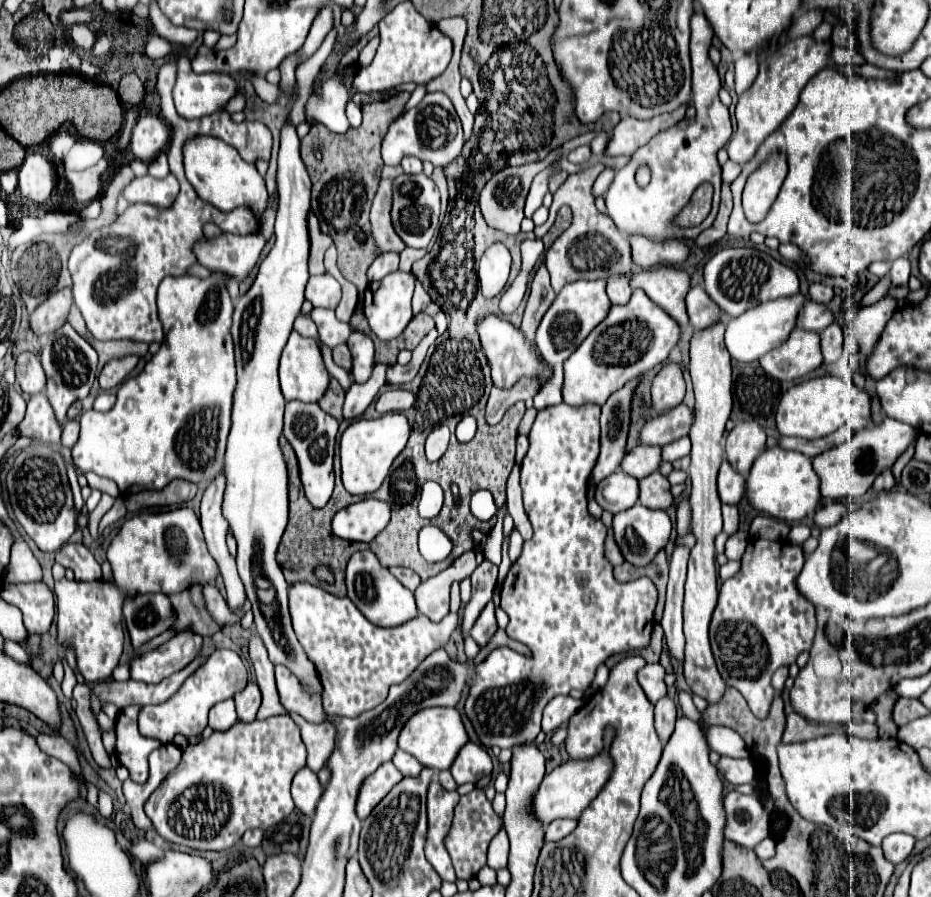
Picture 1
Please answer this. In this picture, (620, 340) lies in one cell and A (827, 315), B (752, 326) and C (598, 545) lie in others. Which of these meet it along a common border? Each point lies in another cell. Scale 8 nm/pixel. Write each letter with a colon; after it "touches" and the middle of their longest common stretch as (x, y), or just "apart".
A: apart
B: apart
C: touches (583, 404)

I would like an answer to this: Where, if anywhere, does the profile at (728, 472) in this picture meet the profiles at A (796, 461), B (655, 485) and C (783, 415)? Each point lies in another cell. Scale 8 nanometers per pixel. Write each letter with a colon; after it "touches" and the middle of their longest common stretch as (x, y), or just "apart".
A: touches (746, 486)
B: apart
C: apart

